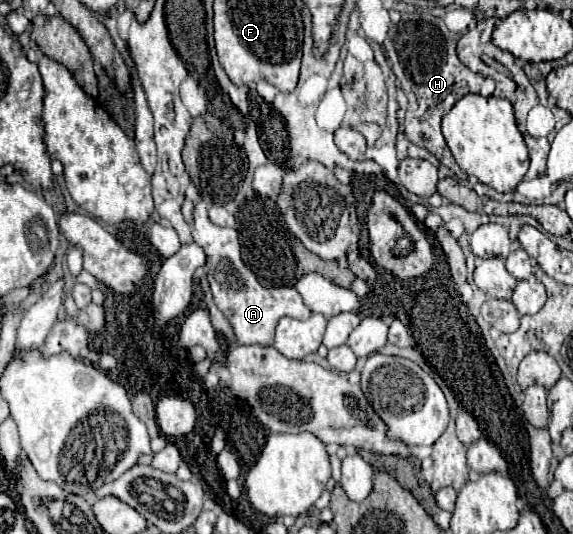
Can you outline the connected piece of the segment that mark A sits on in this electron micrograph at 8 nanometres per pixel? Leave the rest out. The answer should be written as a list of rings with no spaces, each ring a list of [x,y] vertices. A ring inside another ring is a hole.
[[[197,201],[193,211],[193,241],[207,255],[207,279],[211,283],[213,299],[217,307],[231,321],[237,341],[241,345],[269,347],[275,339],[275,325],[281,317],[309,319],[311,311],[301,303],[301,295],[293,287],[263,287],[257,275],[243,263],[239,233],[229,227],[219,227],[207,217],[207,203]],[[243,265],[243,267],[241,267]]]

